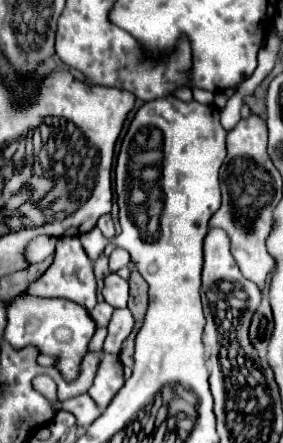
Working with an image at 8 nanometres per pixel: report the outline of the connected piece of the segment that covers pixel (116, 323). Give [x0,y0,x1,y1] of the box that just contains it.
[104,308,134,354]

